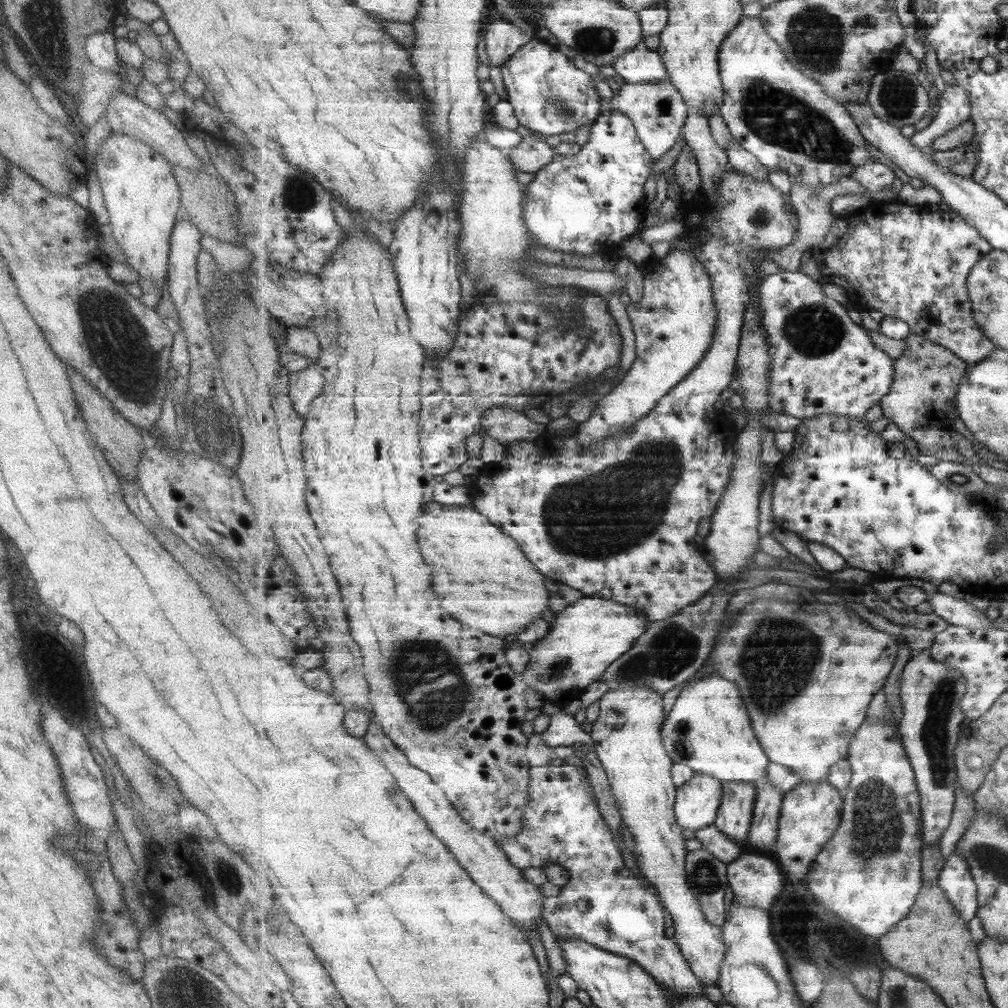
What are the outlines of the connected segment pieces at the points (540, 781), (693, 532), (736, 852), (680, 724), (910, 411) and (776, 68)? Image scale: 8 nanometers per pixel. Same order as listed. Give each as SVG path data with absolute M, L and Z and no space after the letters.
M565 763L559 766L533 767L530 788L532 798L523 817L524 827L516 836L504 836L497 840L498 845L508 854L512 863L522 870L543 867L547 862L561 864L568 869L572 878L570 883L562 887L559 896L548 897L544 905L544 920L555 938L580 938L607 952L629 957L645 968L655 980L664 984L676 998L692 998L696 994L702 994L702 982L689 966L680 945L673 938L665 936L664 904L657 895L647 890L647 886L625 864L620 846L615 842L616 836L605 822L591 792L587 790L587 784L583 781L585 777L583 766Z
M729 167L724 172L722 182L718 186L719 190L719 203L717 207L711 207L707 203L707 198L704 196L704 192L699 192L699 201L693 203L691 206L684 206L680 203L680 209L686 211L704 211L708 213L711 211L714 214L714 218L710 220L708 226L701 226L698 229L710 232L709 236L699 237L699 245L695 247L694 253L696 257L699 257L700 261L704 262L704 265L708 268L709 274L713 279L714 291L716 292L717 308L720 310L720 316L718 316L718 325L716 326L715 341L713 341L711 349L705 358L695 367L695 370L685 377L675 388L672 388L667 396L664 396L660 400L658 405L652 410L652 412L645 418L642 418L640 422L637 422L626 432L625 434L618 434L618 436L612 436L606 438L606 440L600 440L598 444L594 444L592 448L583 448L579 450L579 446L571 444L569 442L569 448L573 450L571 454L577 452L577 456L567 456L567 450L563 448L563 460L561 456L553 456L553 452L549 450L549 446L545 444L545 450L547 451L547 466L541 464L541 458L537 456L537 443L532 441L517 441L510 445L506 445L507 454L505 458L498 463L484 464L483 468L477 474L477 480L471 484L474 497L474 508L477 512L483 513L488 516L488 519L496 524L499 528L502 528L507 532L507 536L511 536L513 540L517 540L517 544L520 545L521 550L528 556L529 560L535 564L537 570L544 574L547 579L558 581L559 583L567 584L571 588L579 590L585 597L596 597L603 598L604 600L613 600L619 602L619 604L625 604L629 608L637 608L641 610L645 616L648 617L650 622L660 621L668 619L671 616L677 615L683 609L688 608L690 605L699 603L703 599L704 595L707 595L713 588L718 584L717 573L713 566L709 565L709 561L703 557L703 554L699 552L697 543L695 543L695 536L698 535L698 530L701 521L704 518L709 517L710 519L716 513L717 505L720 503L724 492L726 491L727 485L731 482L732 468L736 459L736 444L738 441L738 435L733 436L731 432L721 432L721 421L724 418L724 409L721 407L719 396L723 390L729 388L731 380L735 379L739 384L738 389L735 393L744 400L742 396L742 386L740 386L740 380L738 380L738 352L740 350L741 336L743 336L743 323L744 323L744 312L748 302L752 299L752 292L750 290L754 287L758 280L763 280L763 277L759 277L759 270L755 267L755 263L747 257L749 252L753 253L753 256L757 256L759 253L756 252L757 248L770 249L770 248L781 248L789 244L793 244L793 240L797 238L799 230L799 220L797 212L792 204L792 201L787 201L787 197L779 191L779 188L775 188L768 178L766 180L755 180L752 176L744 174L743 172L737 172L734 168Z
M715 824L695 831L695 838L703 842L705 849L727 864L741 858L742 853L745 853L742 845L733 842Z
M705 672L702 678L691 678L681 689L662 728L662 739L673 762L693 768L695 774L709 775L721 782L757 783L768 776L770 758L757 738L752 717L737 684L717 674Z
M911 333L906 340L908 347L894 360L895 380L891 390L880 402L883 415L916 442L920 454L934 456L938 461L962 463L963 456L951 436L953 420L949 412L956 406L960 384L971 366L952 350L923 336Z
M760 16L742 17L721 47L719 64L725 90L725 101L720 109L723 119L733 139L754 154L770 172L787 172L792 176L794 185L812 186L821 193L823 188L840 178L851 177L857 168L872 159L868 141L852 114L841 102L829 96L817 80L805 76L788 60L784 48L768 33Z

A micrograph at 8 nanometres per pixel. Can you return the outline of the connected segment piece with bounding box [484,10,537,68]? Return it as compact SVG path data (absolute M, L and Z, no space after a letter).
M492 11L490 23L484 30L484 38L489 53L489 65L502 68L522 46L537 36L537 29L533 27L533 32L524 33L510 21L504 21L499 12Z

